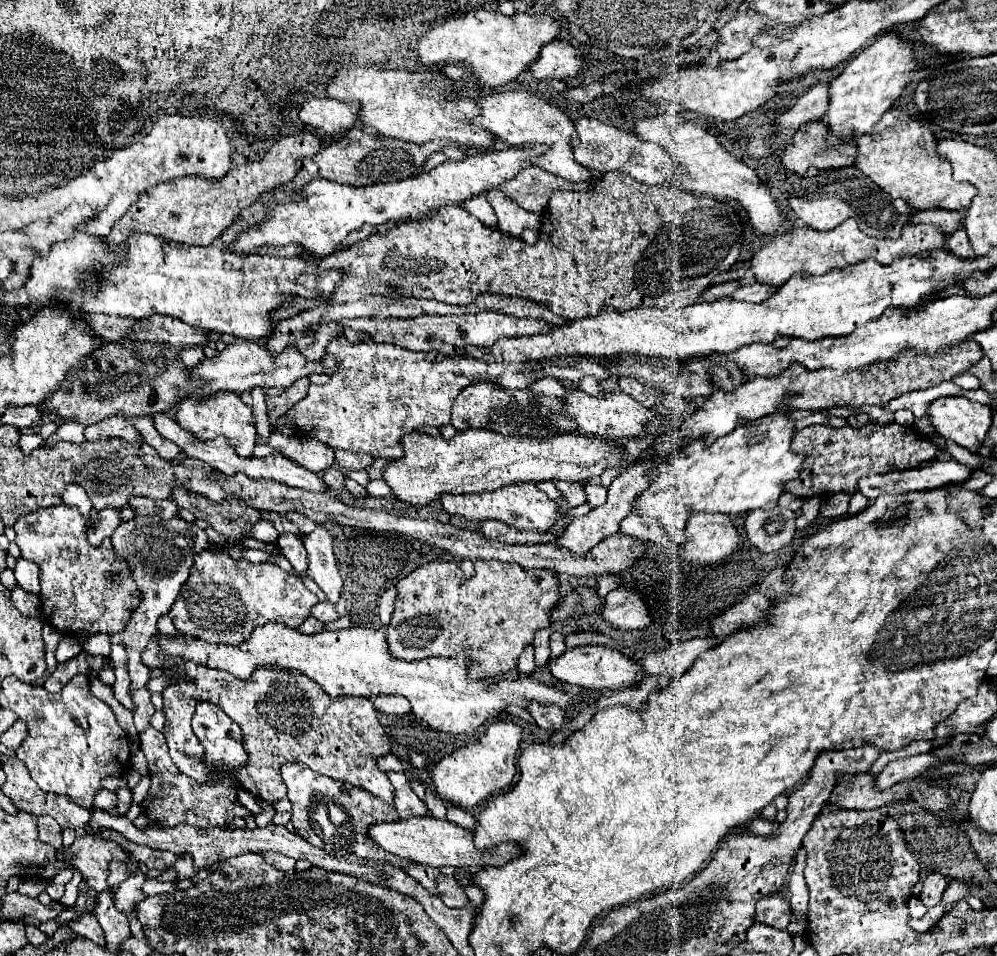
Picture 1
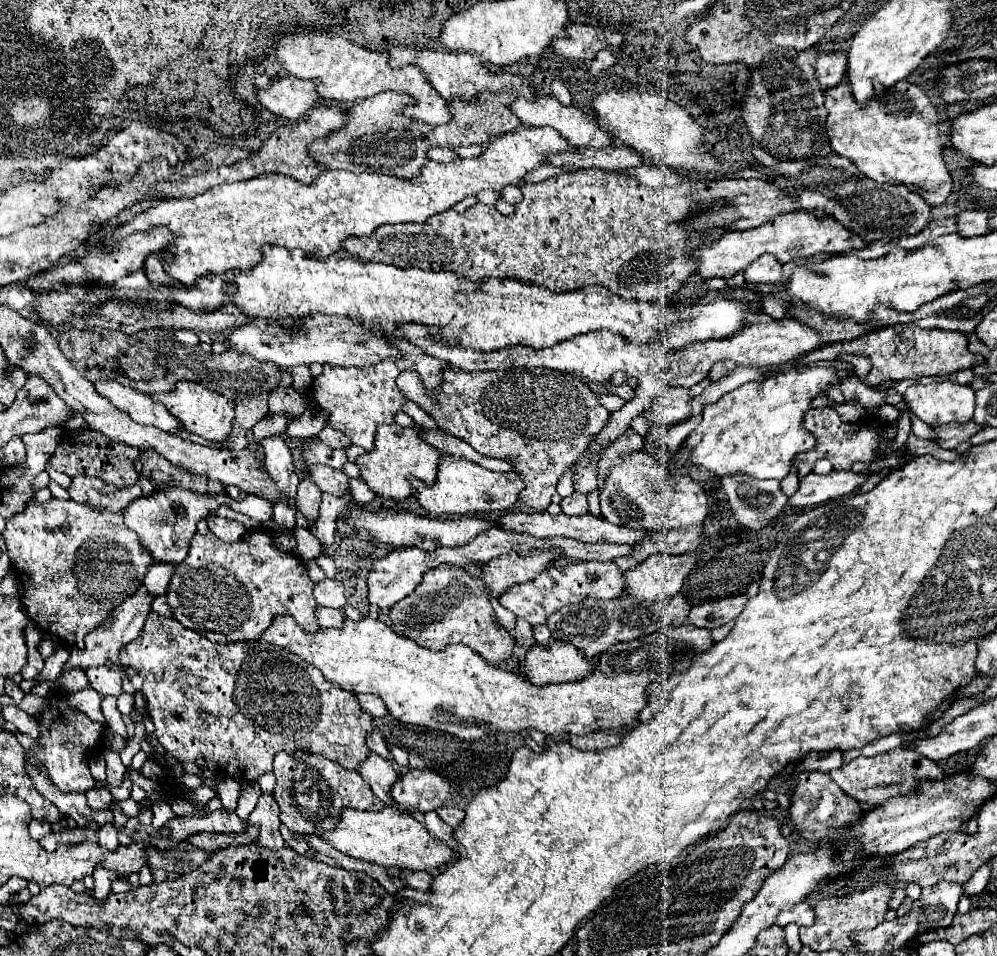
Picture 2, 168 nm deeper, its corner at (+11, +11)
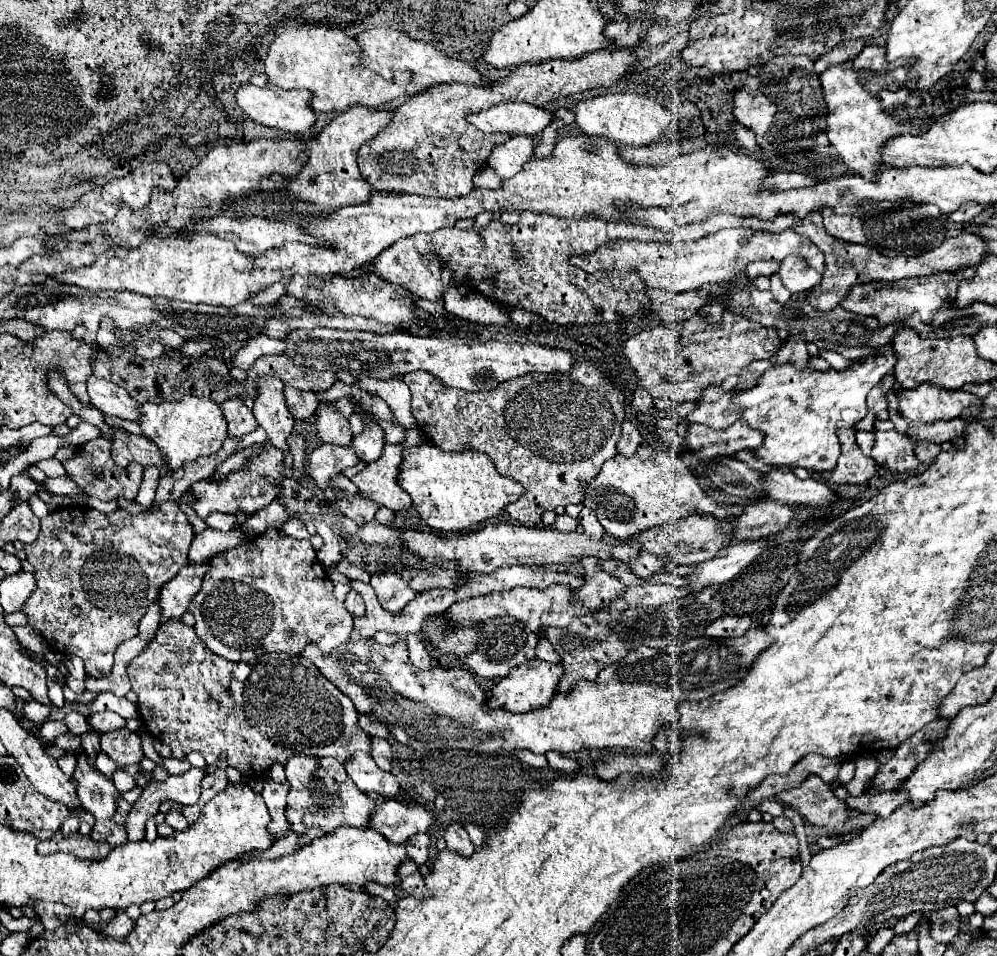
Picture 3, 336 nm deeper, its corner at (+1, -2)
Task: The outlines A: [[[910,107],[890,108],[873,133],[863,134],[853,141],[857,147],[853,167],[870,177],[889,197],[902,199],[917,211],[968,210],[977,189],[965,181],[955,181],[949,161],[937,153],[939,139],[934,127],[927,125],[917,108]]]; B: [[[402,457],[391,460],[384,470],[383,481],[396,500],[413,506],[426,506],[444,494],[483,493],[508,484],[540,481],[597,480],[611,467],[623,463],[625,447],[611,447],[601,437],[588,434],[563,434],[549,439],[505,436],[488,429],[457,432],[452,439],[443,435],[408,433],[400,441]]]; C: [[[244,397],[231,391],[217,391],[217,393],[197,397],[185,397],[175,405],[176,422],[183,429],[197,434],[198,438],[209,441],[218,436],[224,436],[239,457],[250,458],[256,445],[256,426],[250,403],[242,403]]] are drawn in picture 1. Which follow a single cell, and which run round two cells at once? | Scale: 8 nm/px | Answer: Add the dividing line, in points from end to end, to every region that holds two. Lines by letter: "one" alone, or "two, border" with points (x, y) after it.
A: one
B: one
C: one

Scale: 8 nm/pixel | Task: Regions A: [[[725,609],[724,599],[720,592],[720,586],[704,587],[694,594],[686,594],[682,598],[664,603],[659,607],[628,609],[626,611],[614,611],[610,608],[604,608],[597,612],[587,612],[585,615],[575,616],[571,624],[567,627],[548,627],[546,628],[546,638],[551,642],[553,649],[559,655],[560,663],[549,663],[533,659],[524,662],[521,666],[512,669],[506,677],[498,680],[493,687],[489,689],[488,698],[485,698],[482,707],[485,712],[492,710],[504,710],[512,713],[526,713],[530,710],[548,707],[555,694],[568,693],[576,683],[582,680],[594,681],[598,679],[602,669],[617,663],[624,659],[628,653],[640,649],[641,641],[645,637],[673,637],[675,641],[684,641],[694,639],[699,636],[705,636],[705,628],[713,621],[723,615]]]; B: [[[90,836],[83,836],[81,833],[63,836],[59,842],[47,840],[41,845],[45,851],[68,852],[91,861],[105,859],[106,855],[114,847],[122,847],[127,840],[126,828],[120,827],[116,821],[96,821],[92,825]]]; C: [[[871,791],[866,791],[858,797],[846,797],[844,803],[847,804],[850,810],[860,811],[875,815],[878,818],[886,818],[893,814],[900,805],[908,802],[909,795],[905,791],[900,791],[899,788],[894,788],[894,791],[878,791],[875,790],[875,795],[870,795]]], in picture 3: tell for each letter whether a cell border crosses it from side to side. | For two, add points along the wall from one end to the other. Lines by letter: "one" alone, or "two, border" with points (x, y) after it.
A: two, border (560, 663), (562, 674), (556, 684), (555, 693)
B: two, border (89, 836), (96, 842), (105, 842), (111, 848)
C: one

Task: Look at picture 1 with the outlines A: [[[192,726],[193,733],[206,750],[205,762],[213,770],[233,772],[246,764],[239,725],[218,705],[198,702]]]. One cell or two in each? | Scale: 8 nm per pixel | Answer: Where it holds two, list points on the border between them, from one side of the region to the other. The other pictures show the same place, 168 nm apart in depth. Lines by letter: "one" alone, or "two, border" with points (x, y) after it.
A: one

